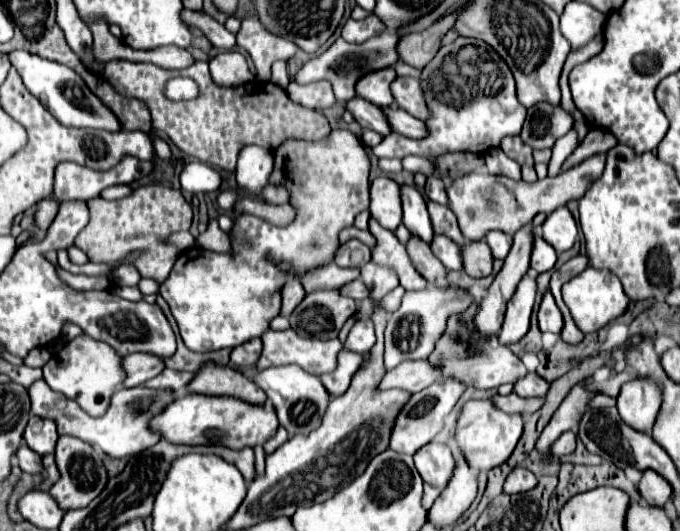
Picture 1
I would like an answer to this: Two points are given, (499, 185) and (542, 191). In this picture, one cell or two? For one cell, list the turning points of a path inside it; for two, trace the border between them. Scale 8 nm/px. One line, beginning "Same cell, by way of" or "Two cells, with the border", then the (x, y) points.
Same cell, by way of (506, 181)

